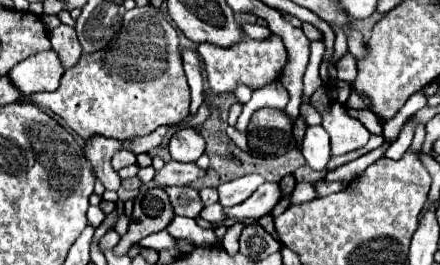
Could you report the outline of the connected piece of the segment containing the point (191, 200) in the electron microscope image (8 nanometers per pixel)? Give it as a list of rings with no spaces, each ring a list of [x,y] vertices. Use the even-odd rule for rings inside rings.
[[[191,186],[165,187],[164,190],[176,215],[195,219],[204,208],[199,192]]]

